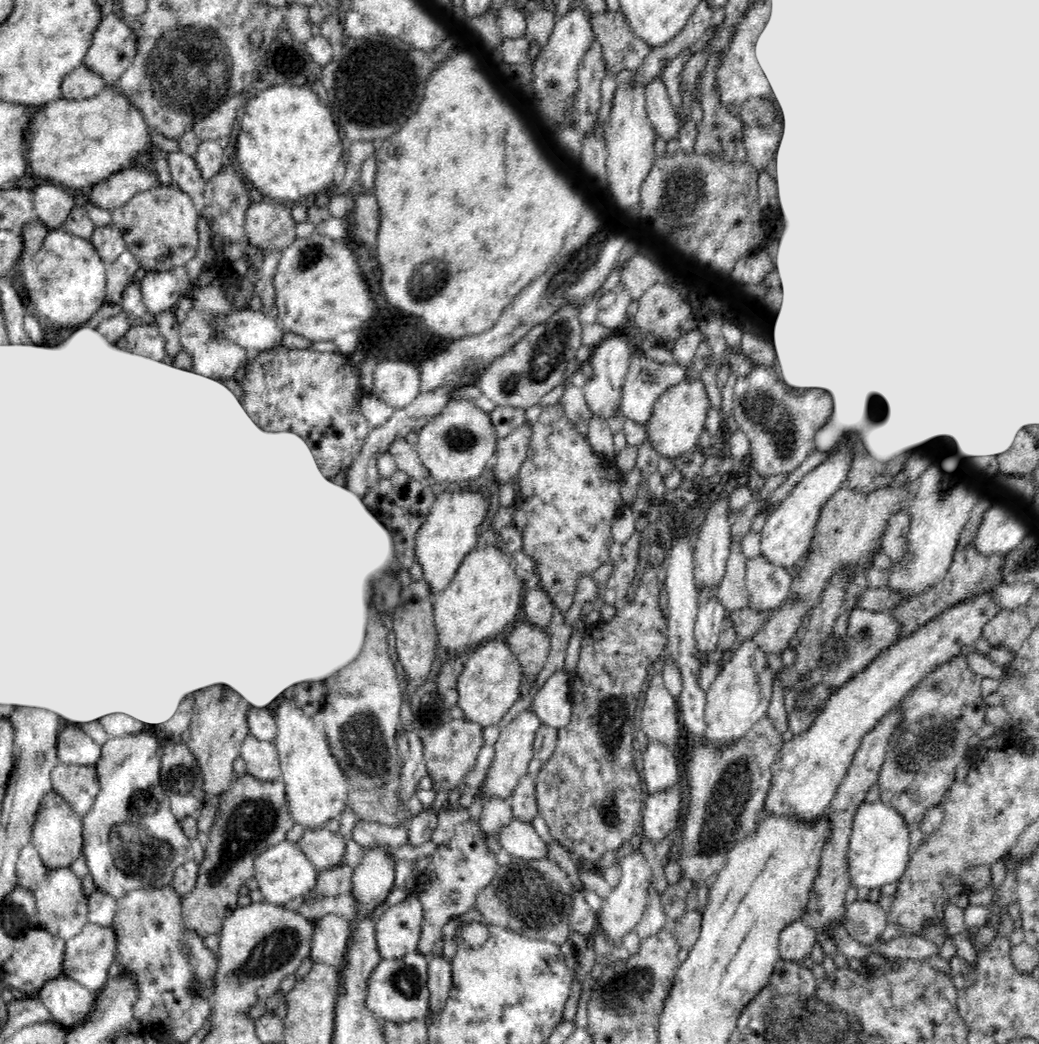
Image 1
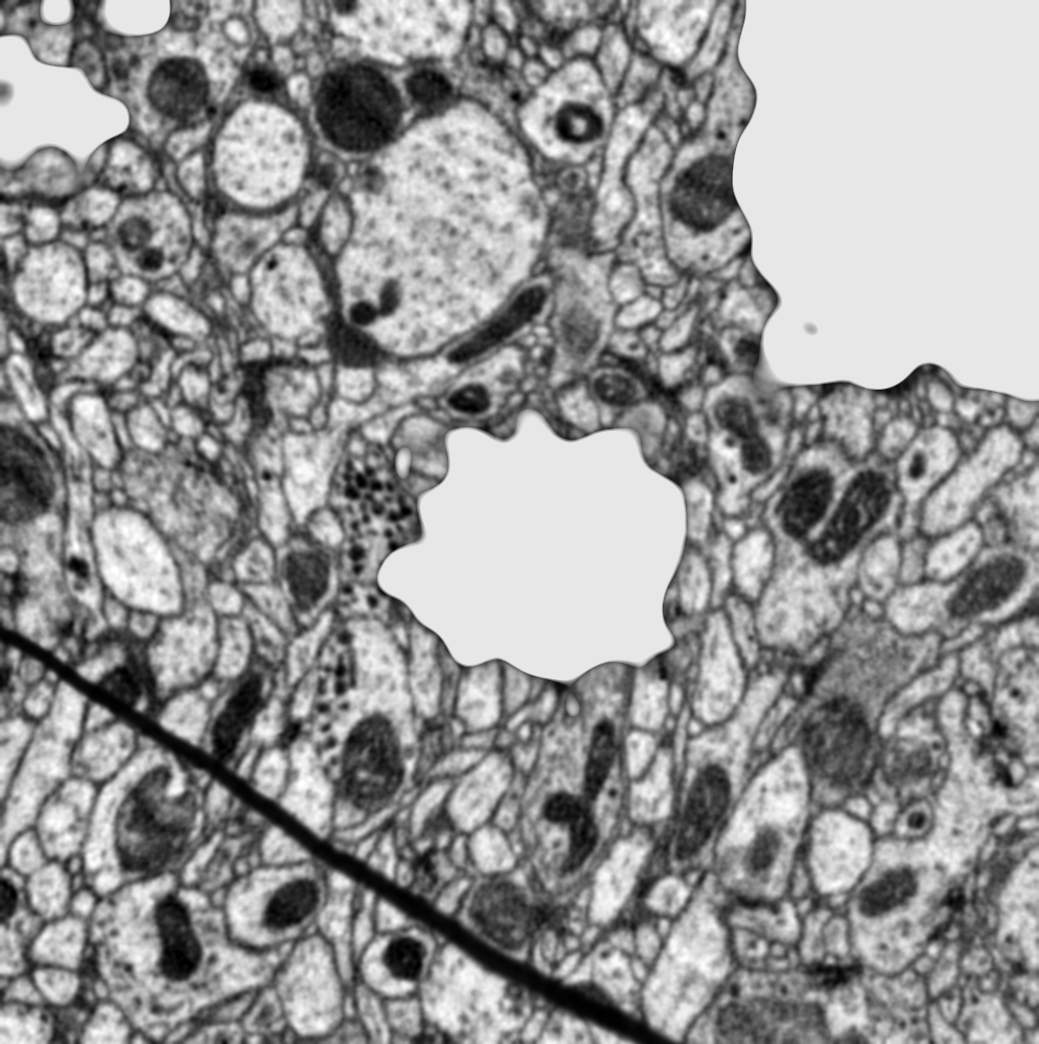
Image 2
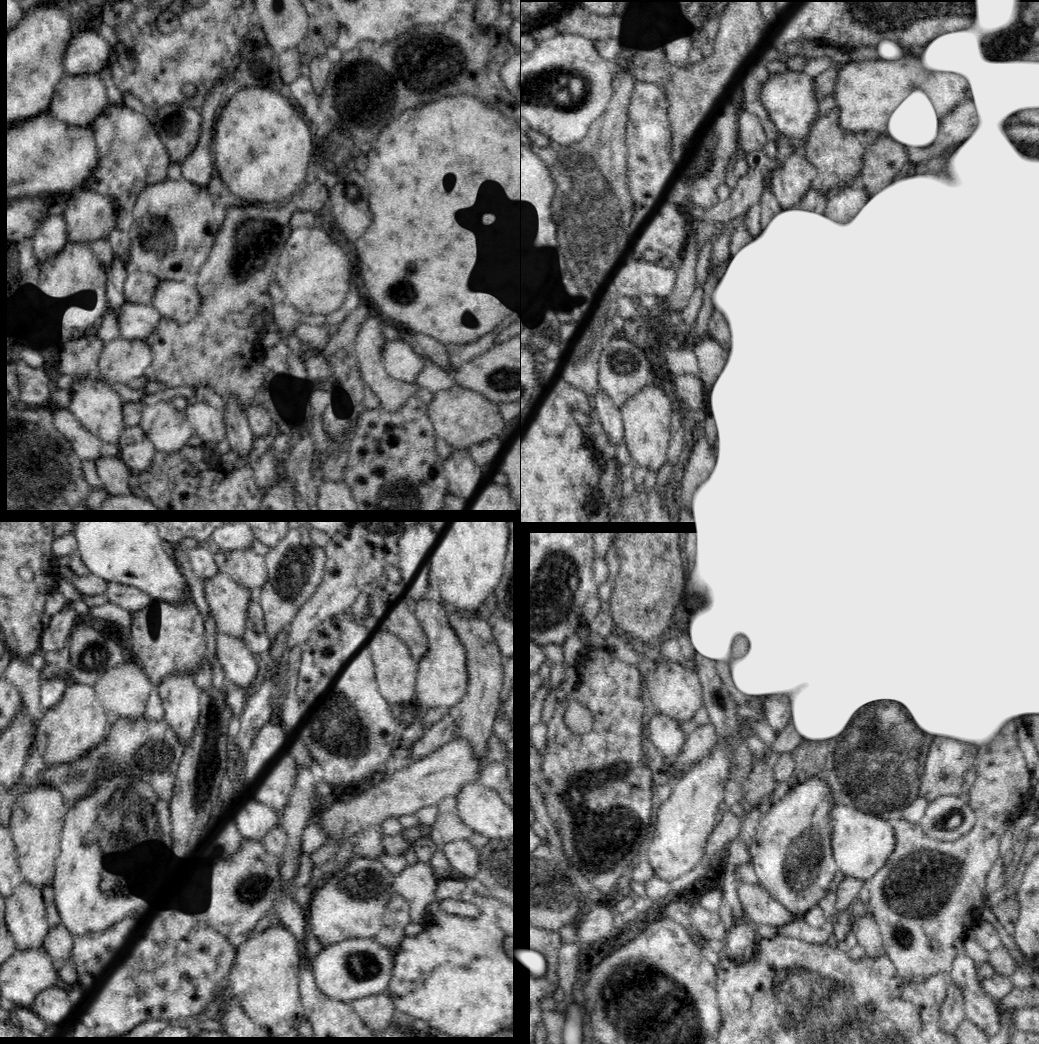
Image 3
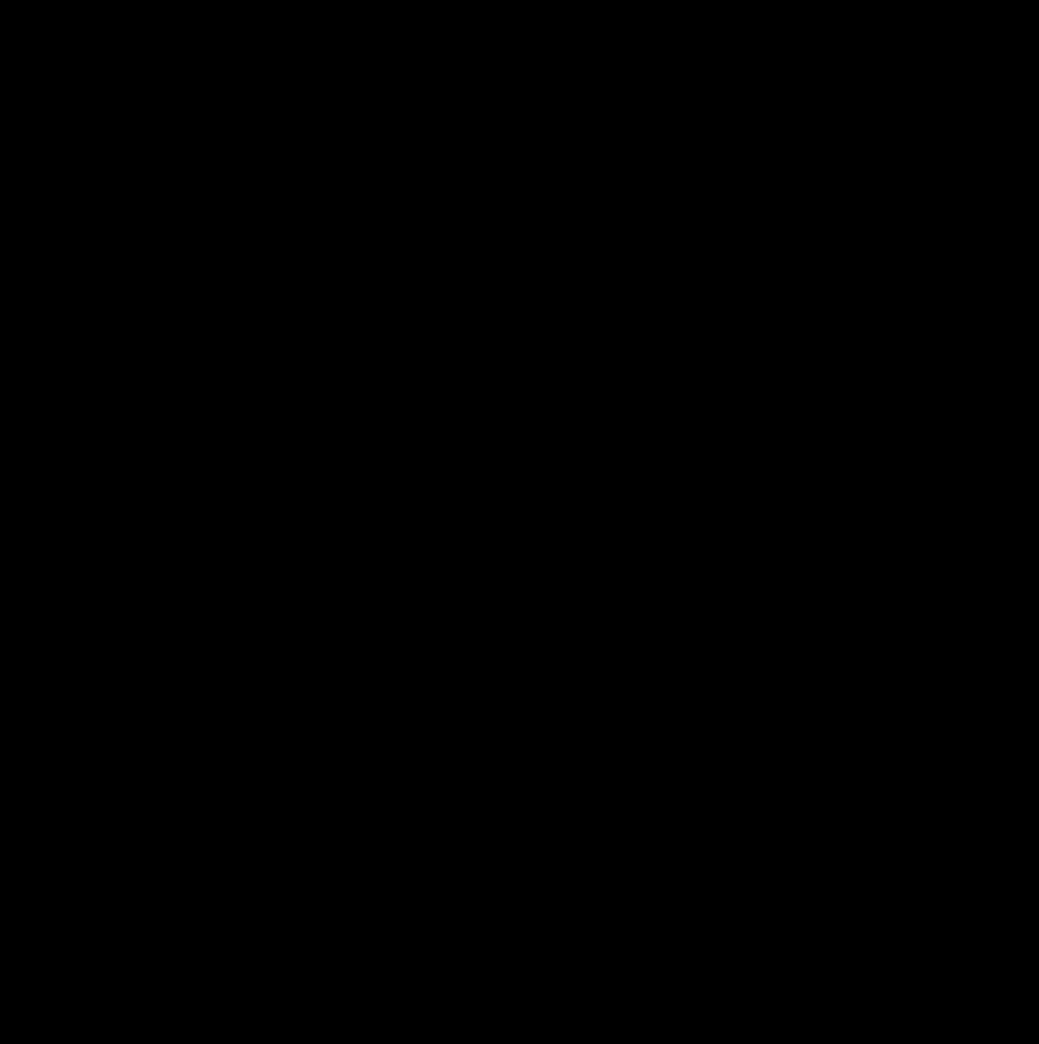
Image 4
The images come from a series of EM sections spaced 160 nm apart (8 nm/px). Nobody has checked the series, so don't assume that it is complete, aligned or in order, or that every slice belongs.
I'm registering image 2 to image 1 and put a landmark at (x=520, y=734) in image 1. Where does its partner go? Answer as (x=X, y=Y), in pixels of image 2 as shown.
(x=519, y=741)

